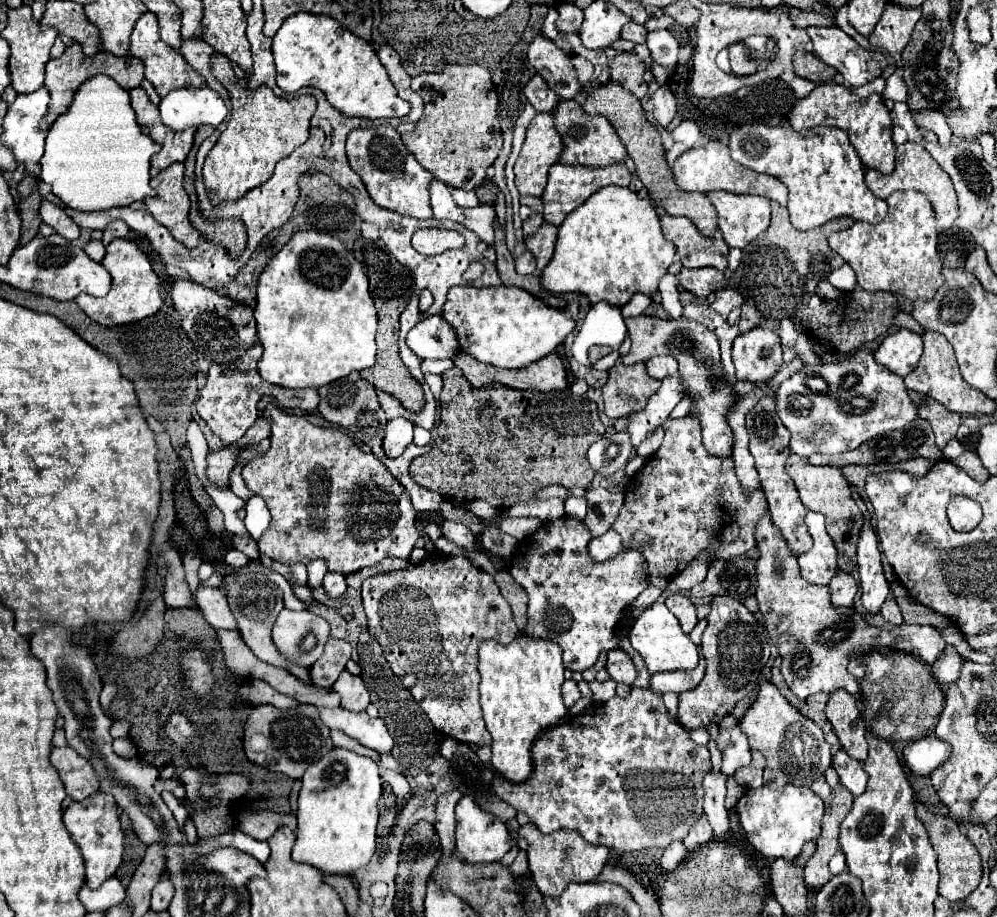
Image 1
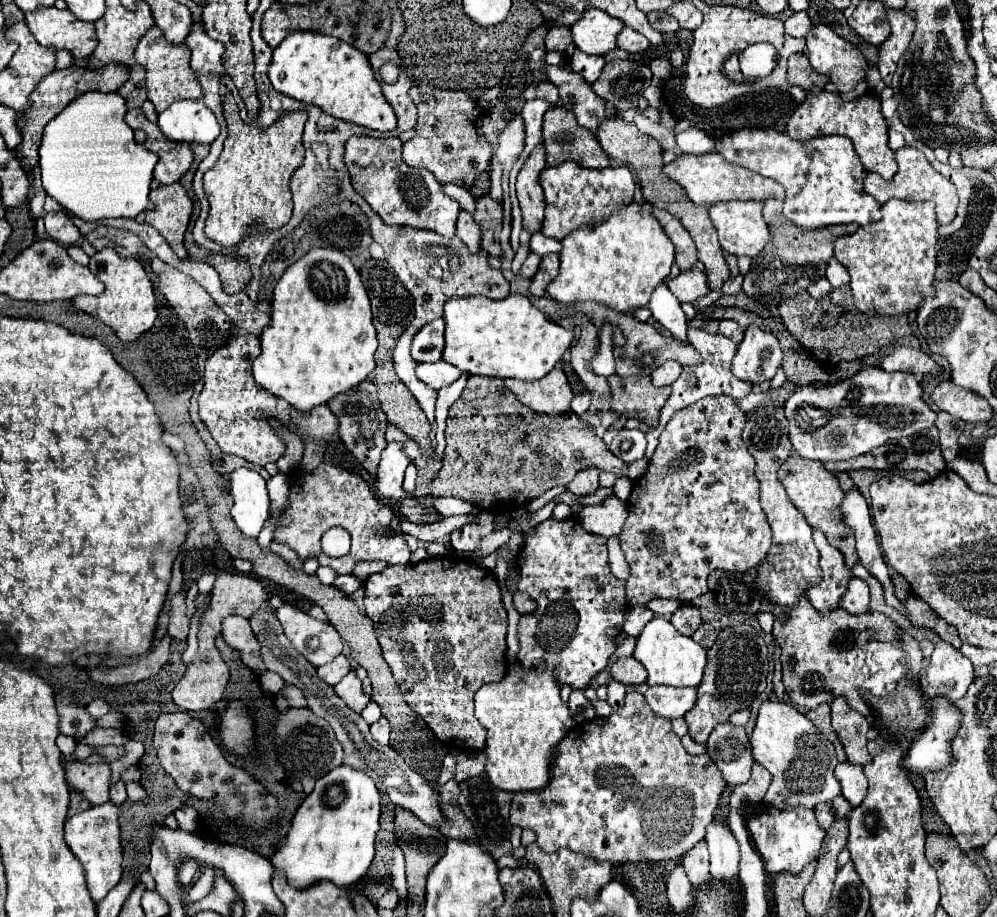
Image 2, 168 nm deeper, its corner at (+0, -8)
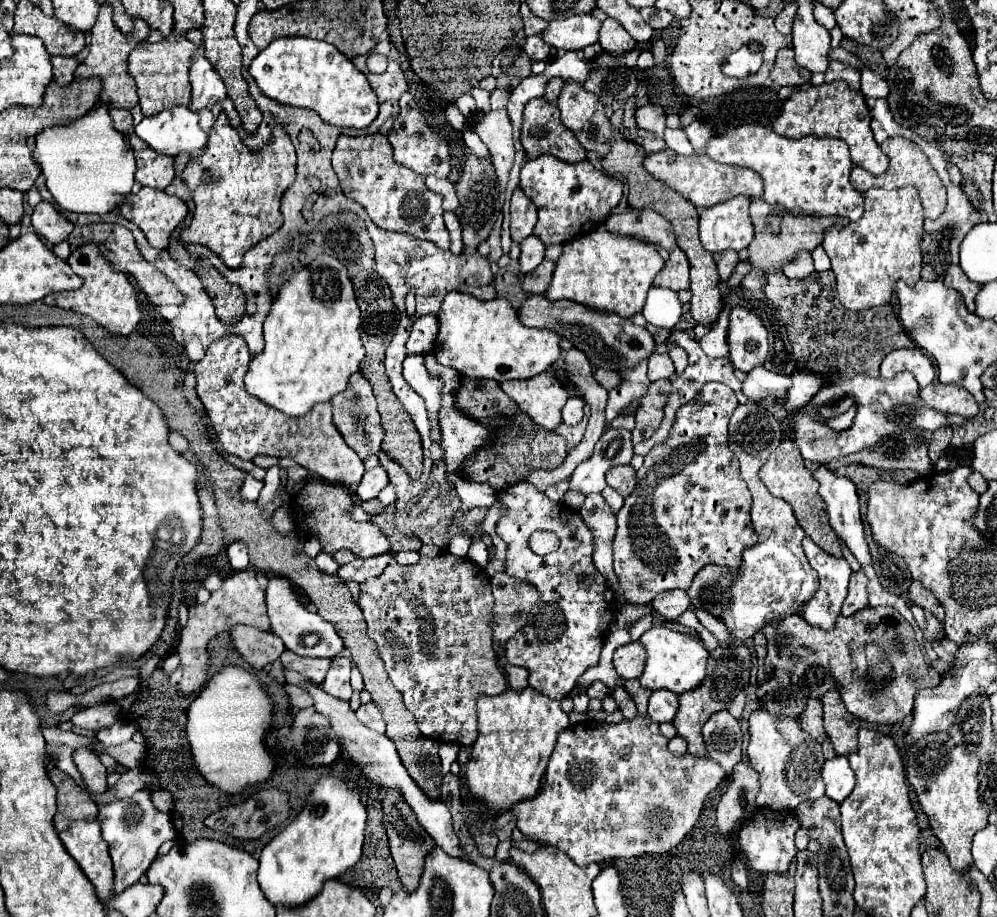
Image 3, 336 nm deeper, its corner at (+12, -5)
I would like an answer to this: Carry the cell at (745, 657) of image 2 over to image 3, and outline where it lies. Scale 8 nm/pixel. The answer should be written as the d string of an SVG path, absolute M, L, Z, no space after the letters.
M731 639L729 645L719 645L717 649L713 649L709 653L707 675L701 681L701 687L697 687L693 691L685 691L685 695L679 695L679 711L673 719L677 735L681 735L687 741L691 755L699 755L699 757L707 755L705 743L701 737L703 723L713 713L727 709L731 705L731 701L735 699L735 695L749 685L749 677L751 677L751 651L743 643L737 643L735 639Z

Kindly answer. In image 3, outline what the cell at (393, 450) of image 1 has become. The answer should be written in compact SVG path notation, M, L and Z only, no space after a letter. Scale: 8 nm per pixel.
M377 465L375 469L371 469L369 473L363 475L359 487L357 487L357 497L361 501L369 501L369 499L375 499L379 495L379 491L389 483L389 475L385 471L385 467Z

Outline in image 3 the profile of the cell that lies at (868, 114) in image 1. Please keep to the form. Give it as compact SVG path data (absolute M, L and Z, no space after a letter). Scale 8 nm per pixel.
M831 81L817 87L811 85L807 91L795 91L785 101L781 115L773 123L773 129L775 133L791 139L799 139L805 135L839 137L849 145L853 165L859 165L873 175L881 175L887 169L889 159L883 155L881 147L875 143L869 123L871 123L871 113L865 105L863 93L849 89L845 81Z

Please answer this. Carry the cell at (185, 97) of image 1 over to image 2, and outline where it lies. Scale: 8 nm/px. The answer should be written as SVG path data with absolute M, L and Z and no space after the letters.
M201 100L173 102L159 114L157 126L171 142L211 144L219 136L219 122Z

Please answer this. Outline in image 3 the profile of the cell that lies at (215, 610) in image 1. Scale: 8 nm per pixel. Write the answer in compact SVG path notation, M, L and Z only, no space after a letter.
M235 625L229 633L233 647L253 669L263 669L267 663L279 659L285 651L281 639L269 631L261 631L247 625Z

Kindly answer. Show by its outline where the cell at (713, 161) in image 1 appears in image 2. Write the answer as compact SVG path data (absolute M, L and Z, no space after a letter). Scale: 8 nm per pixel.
M717 152L703 154L703 156L683 154L677 160L665 164L663 172L669 178L673 178L675 182L679 182L683 186L683 190L687 192L687 196L695 204L711 206L711 204L725 202L725 200L759 200L759 202L765 202L769 198L777 198L777 200L785 198L785 190L783 190L783 186L779 182L769 180L765 176L759 176L757 172L751 172L747 168L739 168L735 164L729 164Z

